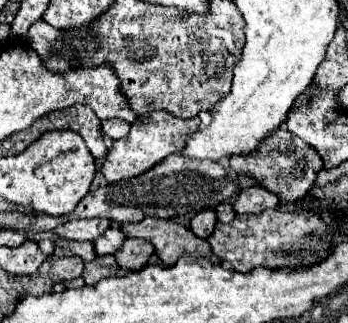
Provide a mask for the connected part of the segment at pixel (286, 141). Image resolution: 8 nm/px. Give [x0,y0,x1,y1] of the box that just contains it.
[230,127,324,203]

